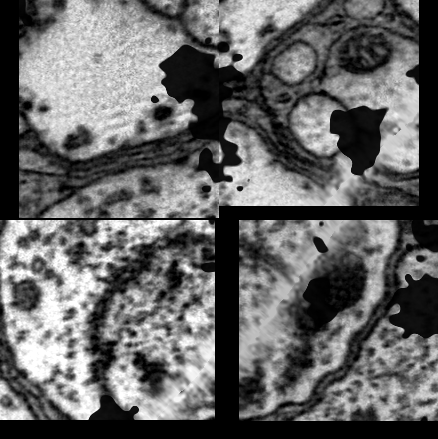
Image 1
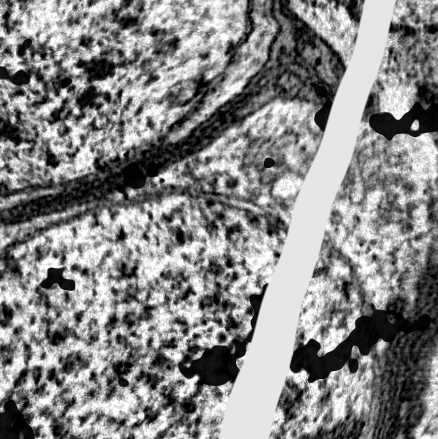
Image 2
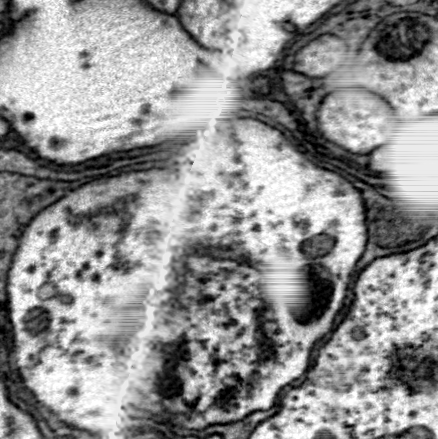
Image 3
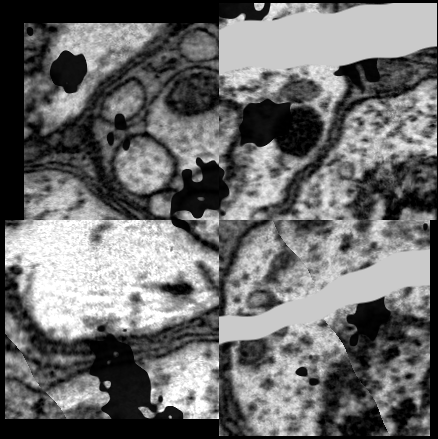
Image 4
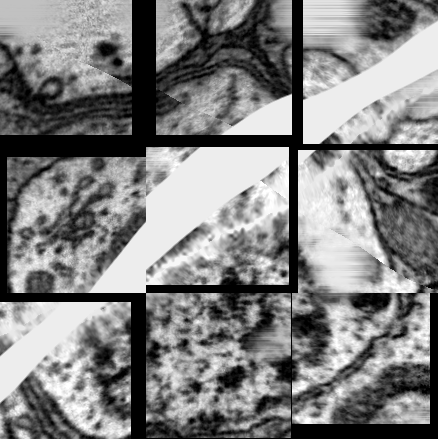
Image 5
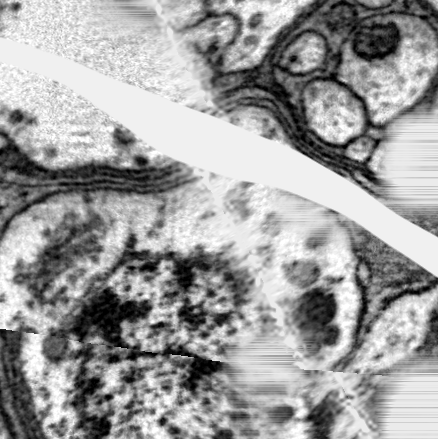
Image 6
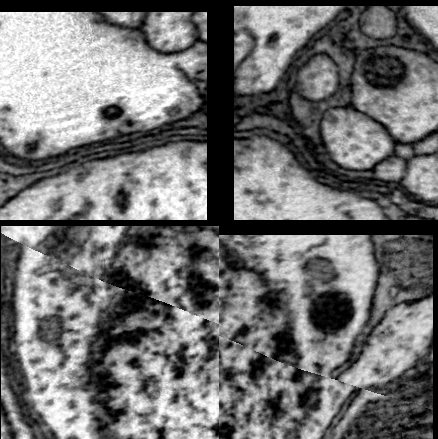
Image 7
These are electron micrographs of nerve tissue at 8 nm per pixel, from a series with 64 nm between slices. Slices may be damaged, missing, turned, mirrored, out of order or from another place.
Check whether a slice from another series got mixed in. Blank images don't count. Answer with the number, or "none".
2

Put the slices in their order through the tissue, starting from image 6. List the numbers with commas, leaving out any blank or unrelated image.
6, 7, 5, 1, 3, 4

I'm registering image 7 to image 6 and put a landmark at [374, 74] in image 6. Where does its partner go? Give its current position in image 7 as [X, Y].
[390, 104]

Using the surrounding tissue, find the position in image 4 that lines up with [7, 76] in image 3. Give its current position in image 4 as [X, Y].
[22, 238]

